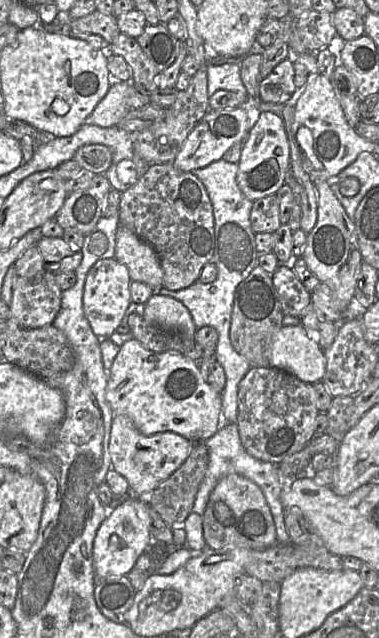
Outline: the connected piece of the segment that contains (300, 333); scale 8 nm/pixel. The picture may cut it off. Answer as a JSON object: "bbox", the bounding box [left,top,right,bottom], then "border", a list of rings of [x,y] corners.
{"bbox":[270,324,326,384],"border":[[[300,324],[283,325],[271,341],[270,367],[284,370],[300,380],[314,384],[326,372],[324,350]]]}

